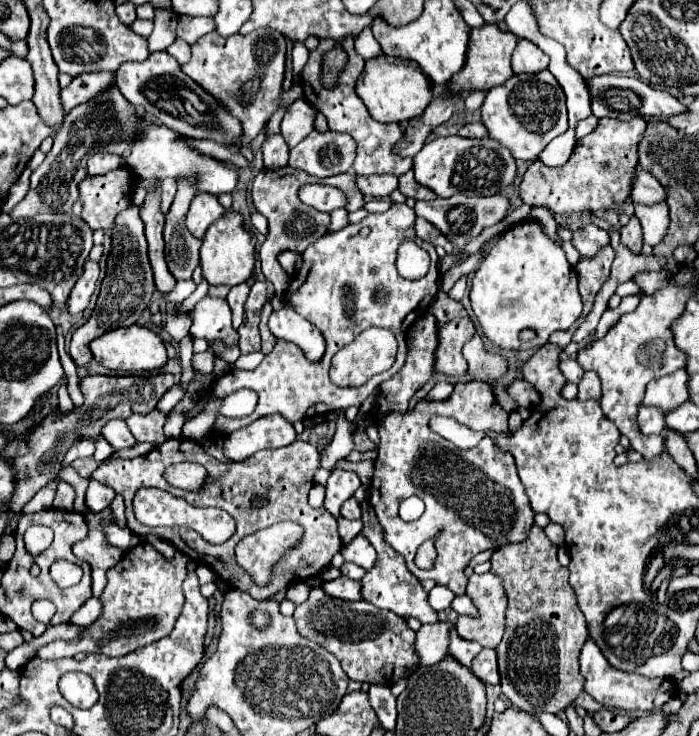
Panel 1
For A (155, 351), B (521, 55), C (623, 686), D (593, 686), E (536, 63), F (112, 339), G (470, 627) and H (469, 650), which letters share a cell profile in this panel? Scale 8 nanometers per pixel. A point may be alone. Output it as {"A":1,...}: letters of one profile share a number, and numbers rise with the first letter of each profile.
{"A":1,"B":2,"C":3,"D":3,"E":2,"F":1,"G":4,"H":5}

